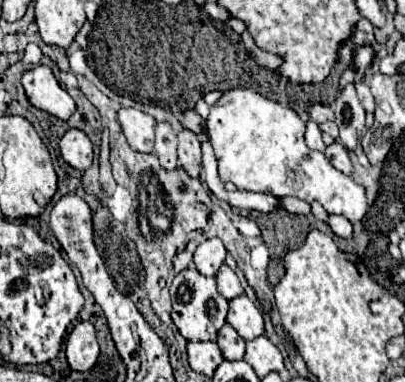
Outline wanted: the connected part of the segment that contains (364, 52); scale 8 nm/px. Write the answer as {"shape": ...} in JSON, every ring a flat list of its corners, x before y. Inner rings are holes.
{"shape":[[369,46,357,48,357,52,355,52,355,62,353,62,355,72,357,72,357,74,363,74,363,72,371,66,371,62,373,62,373,48,369,48]]}

